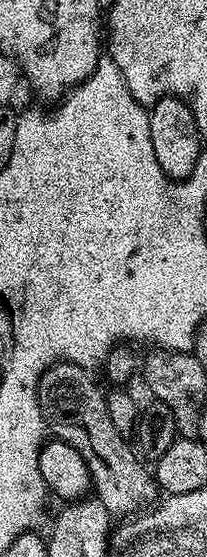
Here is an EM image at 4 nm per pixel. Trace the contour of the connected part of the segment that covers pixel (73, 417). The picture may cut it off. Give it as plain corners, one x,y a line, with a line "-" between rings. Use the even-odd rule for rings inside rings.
62,361
53,364
41,374
37,390
39,405
46,428
56,438
74,447
83,461
87,461
89,481
96,499
107,508
110,516
129,517
158,498
157,480
150,468
148,471
144,467
146,464
139,458
130,440
121,435
119,429
115,429
111,413
107,413
106,392
100,391
96,381
89,375
92,374
86,368
74,363

